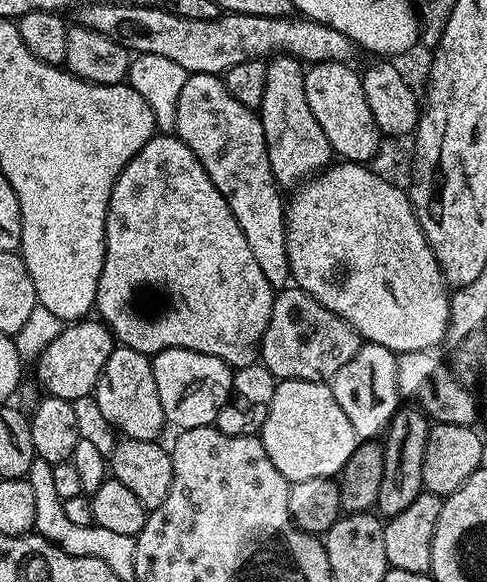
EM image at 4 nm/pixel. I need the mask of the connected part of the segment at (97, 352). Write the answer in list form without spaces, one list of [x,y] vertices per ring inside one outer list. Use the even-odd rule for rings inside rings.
[[[79,320],[59,329],[58,335],[37,356],[38,382],[46,389],[47,395],[73,400],[85,398],[93,391],[116,342],[101,321],[90,321]]]

